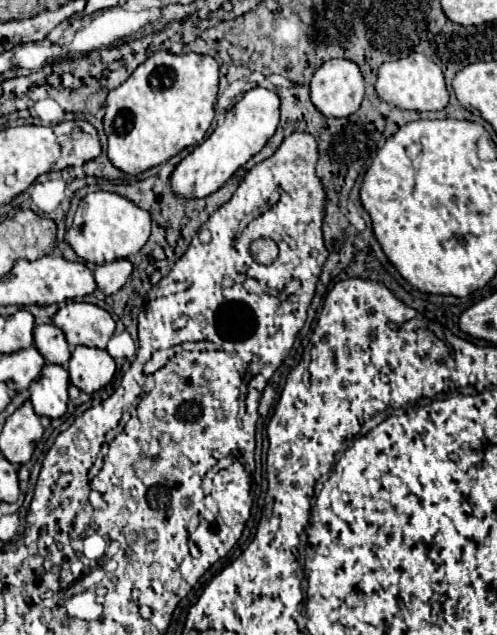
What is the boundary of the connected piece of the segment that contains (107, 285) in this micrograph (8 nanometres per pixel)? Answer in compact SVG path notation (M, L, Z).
M118 259L116 263L106 263L104 267L94 269L94 281L102 295L114 295L124 287L132 273L132 263L128 259Z

